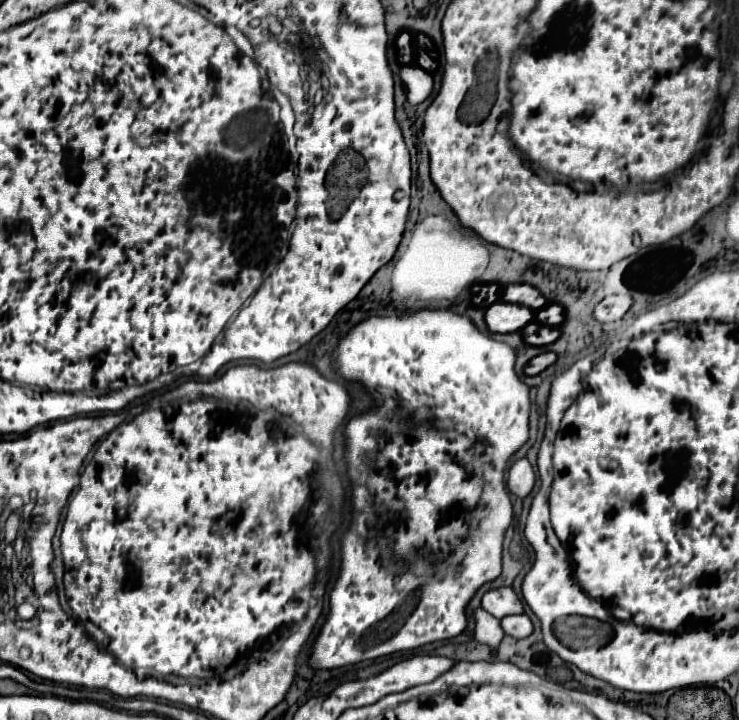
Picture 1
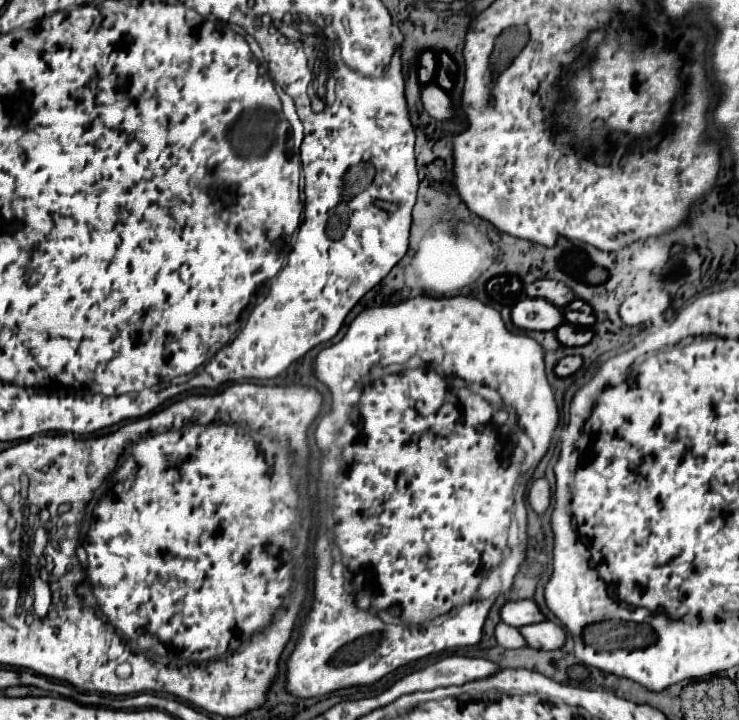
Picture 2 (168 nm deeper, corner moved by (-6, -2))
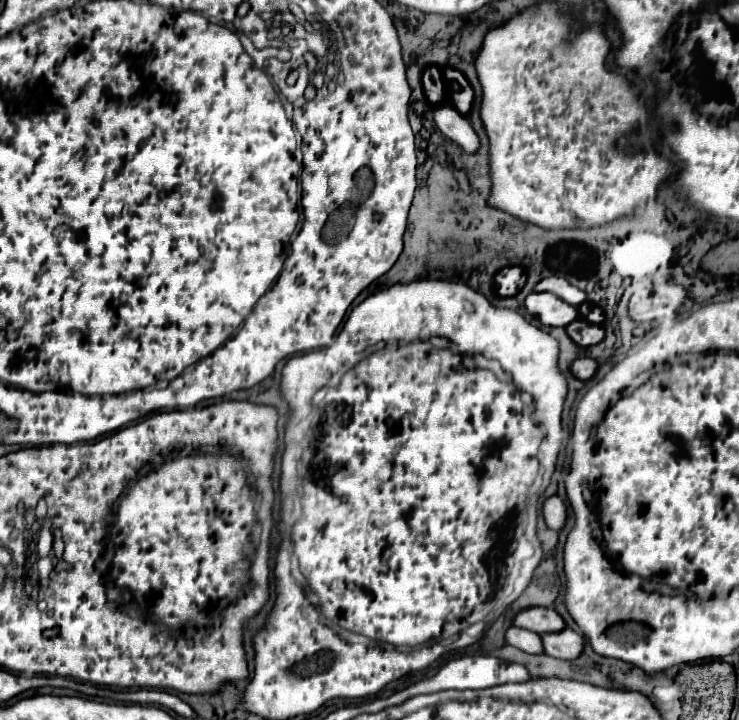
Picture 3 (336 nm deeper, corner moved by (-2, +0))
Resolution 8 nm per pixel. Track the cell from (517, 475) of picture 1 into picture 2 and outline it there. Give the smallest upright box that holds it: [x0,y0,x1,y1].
[528,478,550,514]

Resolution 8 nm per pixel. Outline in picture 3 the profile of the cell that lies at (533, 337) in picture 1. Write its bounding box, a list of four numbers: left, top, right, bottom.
[566,318,604,346]

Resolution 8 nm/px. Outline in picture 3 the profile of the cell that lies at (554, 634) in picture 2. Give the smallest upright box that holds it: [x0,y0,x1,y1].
[542,628,584,660]

